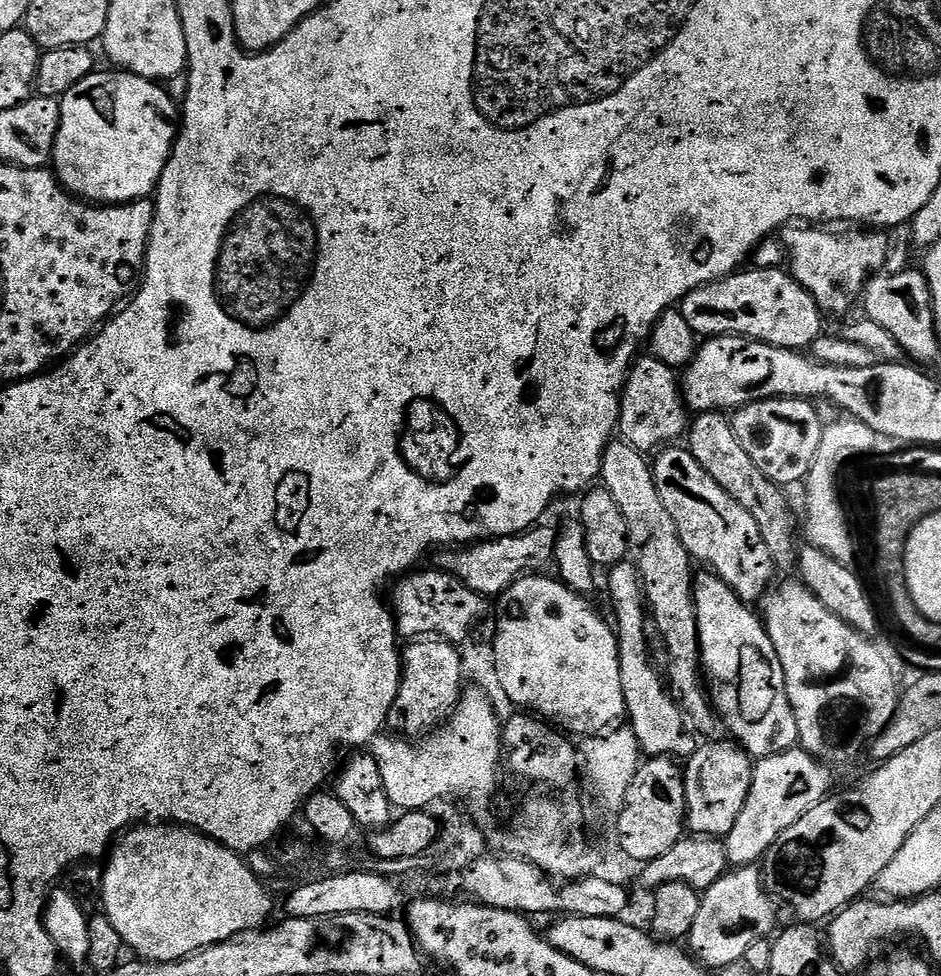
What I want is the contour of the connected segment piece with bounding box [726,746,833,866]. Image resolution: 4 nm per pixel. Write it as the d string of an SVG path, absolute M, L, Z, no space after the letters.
M799 746L757 759L746 806L742 806L742 814L738 814L738 822L734 822L734 830L730 830L726 838L729 865L752 866L763 861L766 850L774 846L778 834L790 830L798 818L828 799L833 791L832 771L829 765L815 760Z

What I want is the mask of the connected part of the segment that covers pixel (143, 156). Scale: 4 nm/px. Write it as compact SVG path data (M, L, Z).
M97 70L92 72L86 78L82 78L82 82L78 82L78 86L74 86L74 90L70 90L64 96L60 97L60 125L58 126L58 134L56 135L56 145L52 151L51 163L56 164L54 167L54 175L73 196L85 201L107 206L110 204L128 204L132 200L142 200L151 197L156 191L157 184L162 178L162 170L166 166L166 162L172 153L172 147L176 141L176 133L178 131L178 104L168 97L167 87L161 86L157 81L147 80L141 76L136 76L132 72L123 70L108 70L112 72L103 72Z

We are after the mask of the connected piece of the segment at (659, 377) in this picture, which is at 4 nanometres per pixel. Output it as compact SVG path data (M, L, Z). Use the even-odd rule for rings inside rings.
M651 354L633 360L620 390L619 439L634 446L634 450L652 454L679 441L676 439L687 433L689 423L690 412L684 403L677 369L666 366L666 362L658 362Z

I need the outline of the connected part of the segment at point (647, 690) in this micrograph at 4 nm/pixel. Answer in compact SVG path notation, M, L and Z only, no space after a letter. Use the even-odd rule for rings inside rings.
M631 562L612 565L608 576L608 596L612 599L612 608L616 611L614 629L617 638L618 663L621 667L622 693L625 694L626 720L632 732L638 738L640 751L645 757L670 756L673 758L687 758L696 753L697 741L692 741L688 733L689 721L686 719L684 709L680 707L675 696L672 695L665 677L656 669L652 661L652 648L648 645L648 628L650 632L650 613L644 598L644 584L640 580L640 572Z

